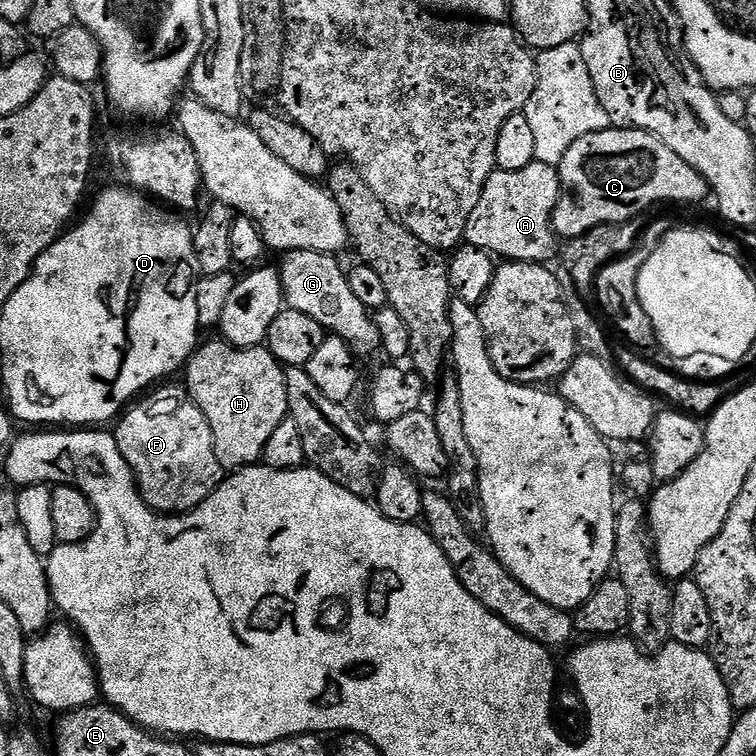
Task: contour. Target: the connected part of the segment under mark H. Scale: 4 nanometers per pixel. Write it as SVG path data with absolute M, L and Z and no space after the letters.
M217 342L217 344L201 343L196 351L192 353L192 357L183 369L182 376L188 379L186 383L186 391L192 397L192 401L198 406L198 410L202 410L202 414L206 414L206 422L210 422L210 434L214 434L214 454L218 454L218 462L221 469L239 470L241 468L251 468L261 463L264 455L264 447L270 438L270 434L274 434L277 426L282 426L282 422L289 419L288 415L288 399L286 398L286 378L284 377L285 369L279 360L274 358L274 354L266 346L259 348L235 348L233 344L225 344Z

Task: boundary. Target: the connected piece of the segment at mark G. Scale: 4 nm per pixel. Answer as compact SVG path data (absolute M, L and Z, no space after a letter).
M298 250L285 253L281 260L278 271L287 307L314 318L327 333L346 341L357 357L363 358L379 351L380 339L375 321L351 292L347 271L344 266L340 266L335 255Z

